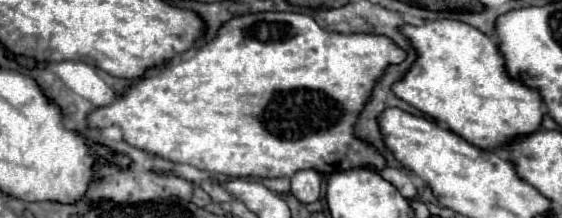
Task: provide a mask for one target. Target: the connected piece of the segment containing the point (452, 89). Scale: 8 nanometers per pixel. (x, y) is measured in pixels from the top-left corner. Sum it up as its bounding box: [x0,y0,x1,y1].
[391,19,541,149]

